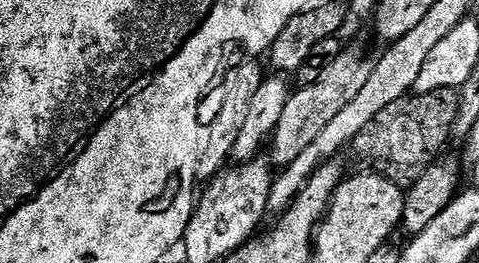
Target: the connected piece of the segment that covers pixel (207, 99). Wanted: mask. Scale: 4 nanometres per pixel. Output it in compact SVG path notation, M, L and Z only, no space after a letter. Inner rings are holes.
M252 59L229 67L225 68L211 90L205 93L203 100L199 103L199 111L202 115L216 113L209 133L207 130L204 150L196 168L197 176L204 181L211 180L231 156L233 145L237 141L238 131L246 123L247 112L250 111L250 102L254 99L254 94L258 91L264 78L261 65Z

